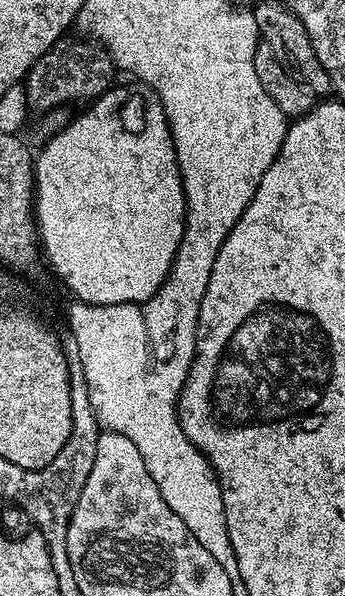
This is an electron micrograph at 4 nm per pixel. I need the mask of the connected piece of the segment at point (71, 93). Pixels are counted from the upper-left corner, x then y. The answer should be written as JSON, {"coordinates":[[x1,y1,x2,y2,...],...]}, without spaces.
{"coordinates":[[63,38,56,41,48,51,42,55,32,66,26,76,24,89,26,103,43,114,49,114,65,107,66,103,78,98,86,97,87,100,101,96,112,86,114,74,113,61,99,47,89,39,70,40]]}

